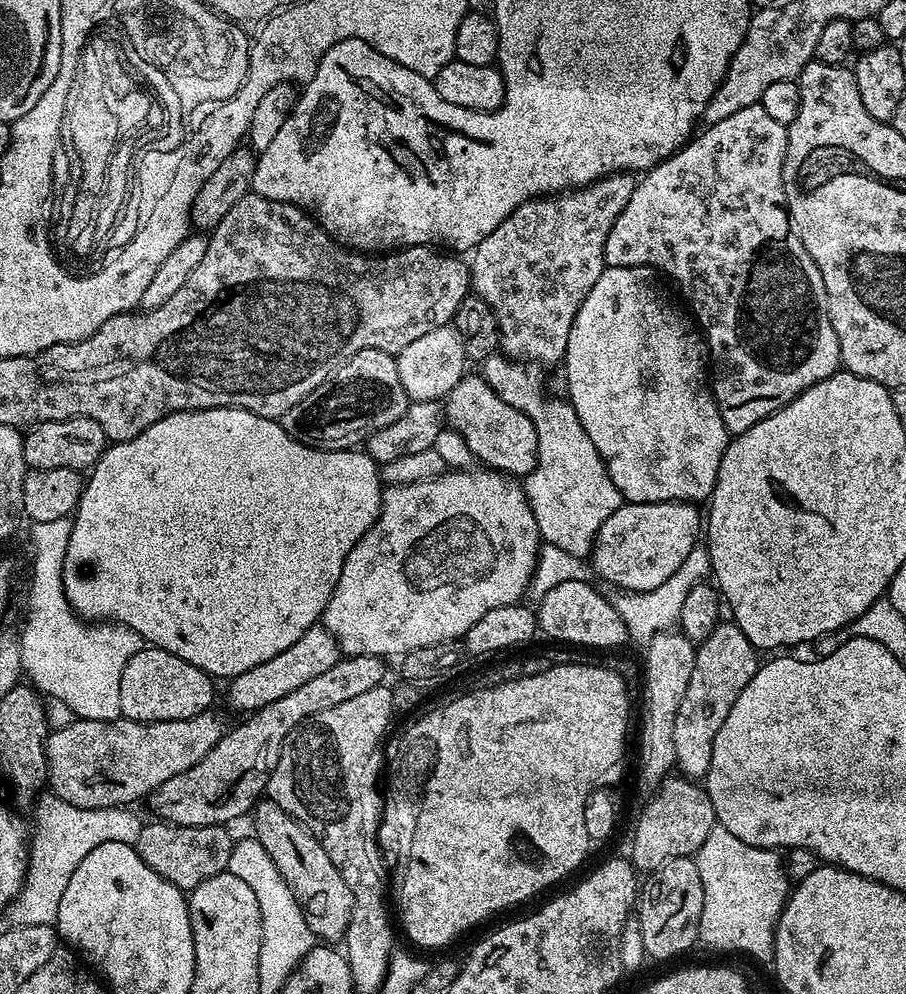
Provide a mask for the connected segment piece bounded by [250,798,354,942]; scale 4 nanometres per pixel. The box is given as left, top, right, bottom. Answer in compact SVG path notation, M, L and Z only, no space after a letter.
M261 799L250 813L250 821L254 838L262 842L266 854L278 866L278 874L290 886L302 914L306 918L306 926L315 934L320 942L343 941L346 930L350 926L350 918L354 914L354 894L352 888L346 886L346 878L338 874L338 866L330 862L330 854L322 850L318 838L302 822L298 822L282 806L273 800Z

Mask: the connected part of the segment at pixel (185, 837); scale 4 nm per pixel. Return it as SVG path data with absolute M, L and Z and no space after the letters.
M163 822L141 823L138 830L138 838L134 845L136 852L166 882L178 886L181 890L191 890L206 882L206 878L214 878L214 874L225 871L230 862L230 854L234 843L234 836L228 833L229 829L223 824L211 824L210 826L178 826L177 824L165 824Z

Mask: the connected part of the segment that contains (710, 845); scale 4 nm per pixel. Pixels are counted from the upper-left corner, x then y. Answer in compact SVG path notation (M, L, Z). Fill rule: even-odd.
M719 826L710 830L706 842L694 857L698 866L698 874L702 877L702 918L700 919L699 943L709 944L720 952L745 952L756 960L772 960L776 923L788 900L790 881L784 872L781 853L775 848L759 848L742 842L742 838L734 838L730 830Z

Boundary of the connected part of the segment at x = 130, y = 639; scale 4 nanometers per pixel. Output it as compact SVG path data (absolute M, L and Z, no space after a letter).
M70 518L54 519L53 522L31 523L30 536L34 544L34 564L32 566L32 576L30 578L30 588L28 590L28 604L26 606L26 622L23 630L19 631L20 649L22 650L22 666L25 677L31 682L31 685L47 697L59 698L68 706L75 717L85 720L94 721L112 721L121 717L121 699L119 691L121 690L122 671L124 671L126 662L141 651L144 647L144 641L136 631L130 630L123 624L115 622L85 622L81 617L77 616L73 609L69 606L68 599L65 596L64 583L62 582L62 570L64 569L66 547L70 542L70 530L72 522Z

